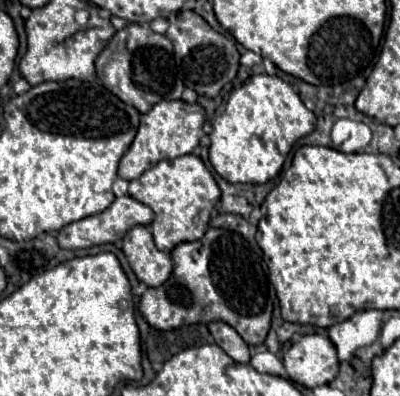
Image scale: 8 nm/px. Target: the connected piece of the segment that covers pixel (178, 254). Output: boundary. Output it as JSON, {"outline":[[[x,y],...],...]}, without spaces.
{"outline":[[[210,227],[202,239],[182,243],[174,247],[170,255],[174,261],[170,279],[156,289],[146,289],[140,297],[140,313],[150,327],[170,331],[192,323],[224,321],[234,327],[248,345],[264,343],[272,319],[268,273],[262,259],[242,235]]]}

